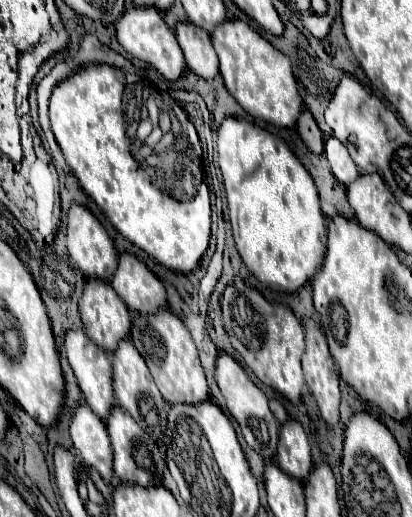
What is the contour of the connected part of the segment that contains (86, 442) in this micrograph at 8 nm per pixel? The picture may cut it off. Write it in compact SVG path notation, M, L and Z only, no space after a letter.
M89 407L75 409L71 421L71 439L81 461L97 469L103 481L109 483L113 477L113 449L107 437L105 423Z

